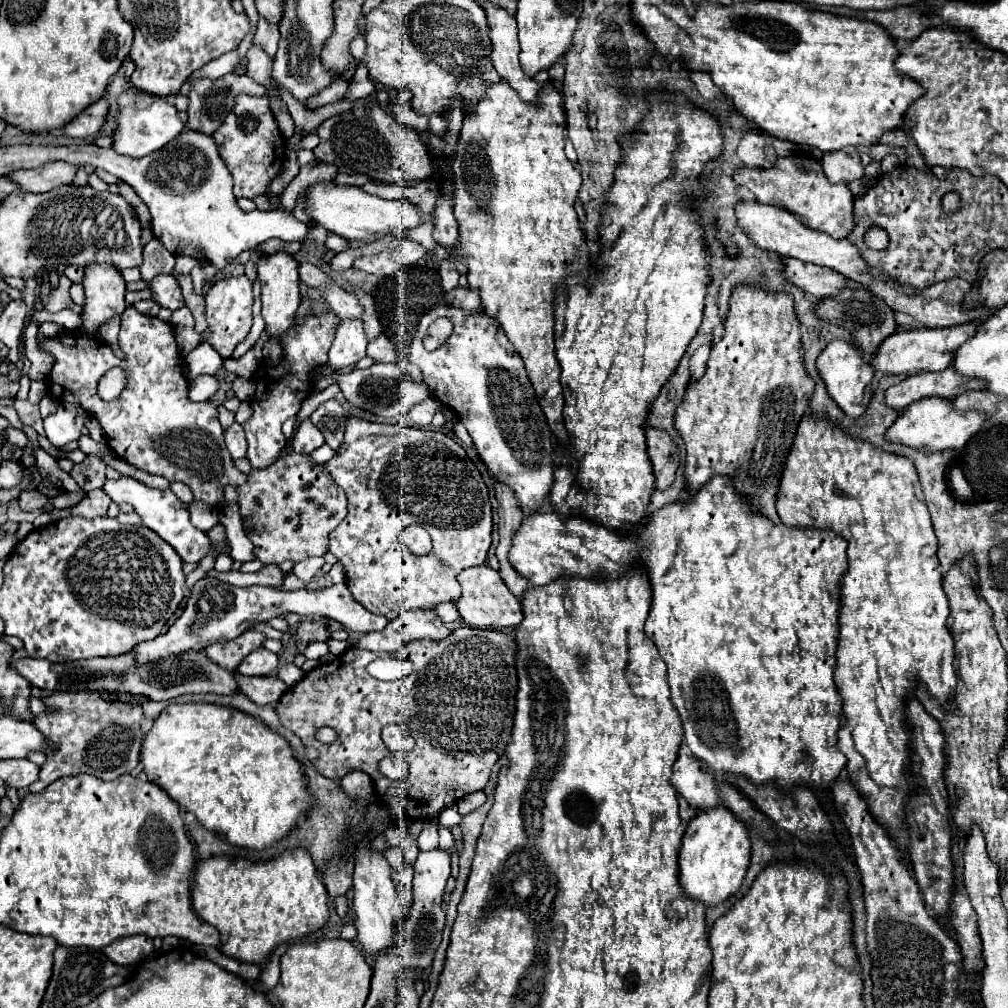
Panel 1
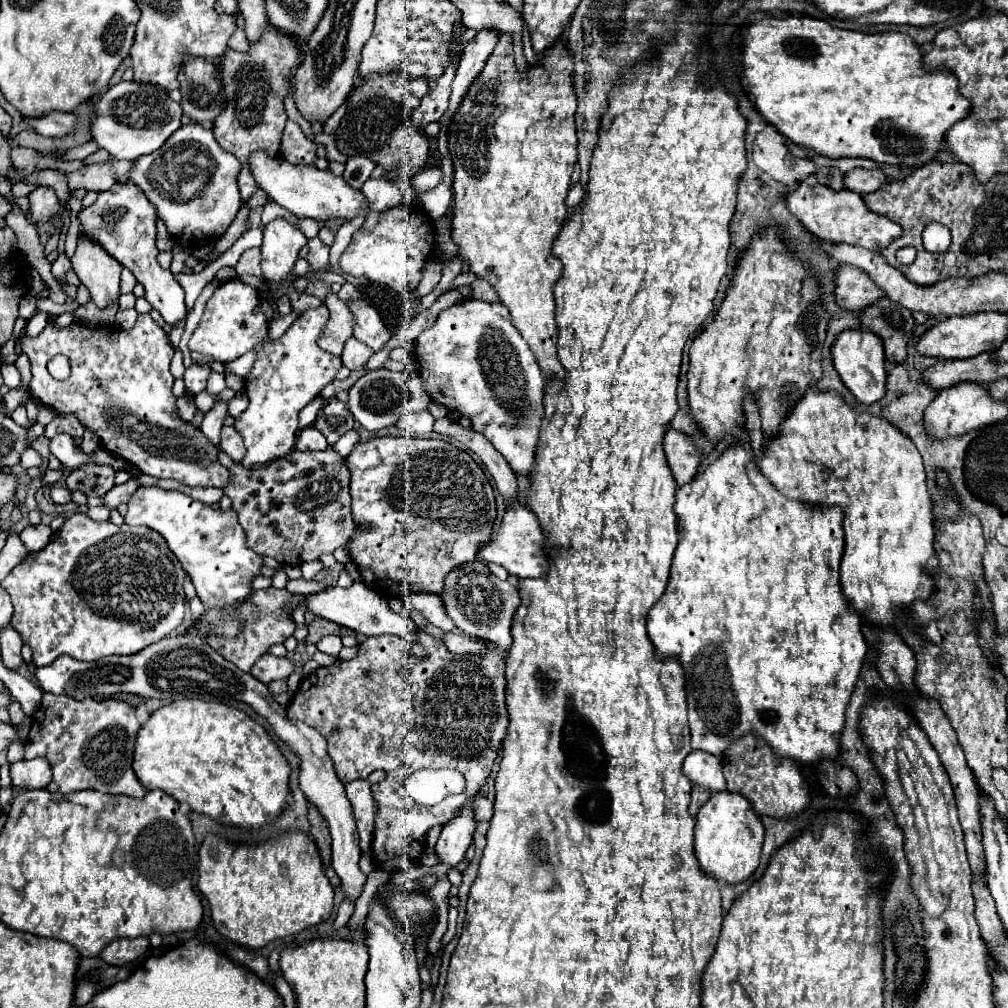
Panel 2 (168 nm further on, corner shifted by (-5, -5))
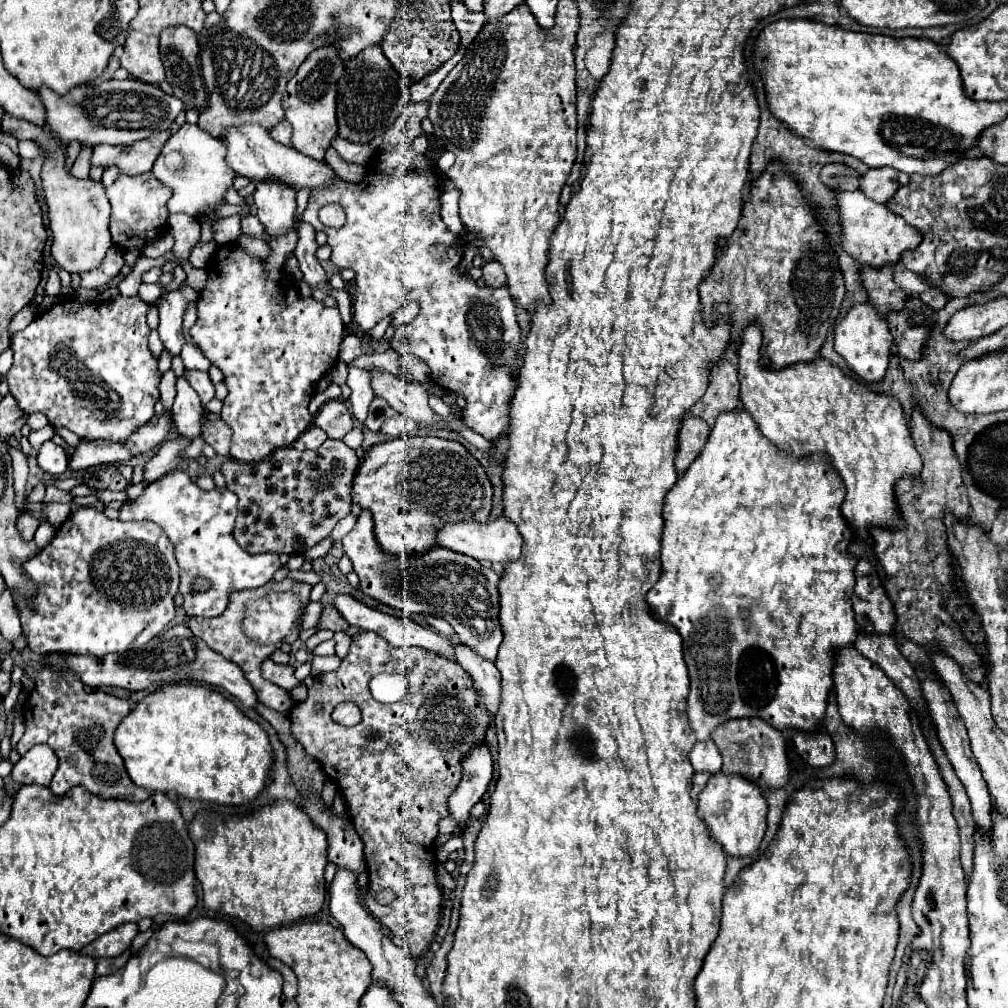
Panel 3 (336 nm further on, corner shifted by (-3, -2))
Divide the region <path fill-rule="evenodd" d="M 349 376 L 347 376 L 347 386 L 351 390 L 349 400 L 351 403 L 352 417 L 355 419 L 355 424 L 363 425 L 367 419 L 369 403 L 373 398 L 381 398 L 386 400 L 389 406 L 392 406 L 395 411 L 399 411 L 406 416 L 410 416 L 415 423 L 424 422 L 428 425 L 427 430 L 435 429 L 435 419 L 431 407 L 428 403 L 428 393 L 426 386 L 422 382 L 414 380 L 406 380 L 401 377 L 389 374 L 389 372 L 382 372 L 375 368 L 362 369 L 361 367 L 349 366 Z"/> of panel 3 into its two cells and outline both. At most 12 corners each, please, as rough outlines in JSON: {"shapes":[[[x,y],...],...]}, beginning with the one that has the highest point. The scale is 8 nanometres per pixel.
{"shapes":[[[349,366],[347,386],[355,424],[367,419],[375,397],[368,369]],[[375,368],[368,371],[375,397],[415,423],[435,429],[422,382]]]}

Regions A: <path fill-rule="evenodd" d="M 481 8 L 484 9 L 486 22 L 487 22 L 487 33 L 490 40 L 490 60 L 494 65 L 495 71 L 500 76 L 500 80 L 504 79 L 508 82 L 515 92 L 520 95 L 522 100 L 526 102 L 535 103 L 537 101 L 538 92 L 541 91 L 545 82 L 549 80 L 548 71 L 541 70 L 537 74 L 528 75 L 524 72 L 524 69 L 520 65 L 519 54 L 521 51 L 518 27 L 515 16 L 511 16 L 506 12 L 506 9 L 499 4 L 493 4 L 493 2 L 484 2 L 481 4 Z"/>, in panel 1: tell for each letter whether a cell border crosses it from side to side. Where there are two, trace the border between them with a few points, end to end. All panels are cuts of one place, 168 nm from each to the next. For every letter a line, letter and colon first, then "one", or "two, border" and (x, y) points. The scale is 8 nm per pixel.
A: one

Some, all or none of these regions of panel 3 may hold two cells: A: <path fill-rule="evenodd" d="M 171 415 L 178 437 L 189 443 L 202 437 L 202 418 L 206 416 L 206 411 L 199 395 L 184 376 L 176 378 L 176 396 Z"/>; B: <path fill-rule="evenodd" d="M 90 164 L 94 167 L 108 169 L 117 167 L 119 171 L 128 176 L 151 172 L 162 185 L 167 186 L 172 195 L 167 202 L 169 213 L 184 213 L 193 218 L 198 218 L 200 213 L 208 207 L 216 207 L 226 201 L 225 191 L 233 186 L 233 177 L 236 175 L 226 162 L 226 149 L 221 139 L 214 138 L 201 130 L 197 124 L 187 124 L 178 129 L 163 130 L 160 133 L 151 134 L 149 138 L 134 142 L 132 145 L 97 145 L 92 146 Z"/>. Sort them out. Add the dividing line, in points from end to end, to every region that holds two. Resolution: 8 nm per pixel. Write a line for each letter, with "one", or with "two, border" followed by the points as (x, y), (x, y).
A: one
B: two, border (173, 129), (162, 150), (150, 171)

